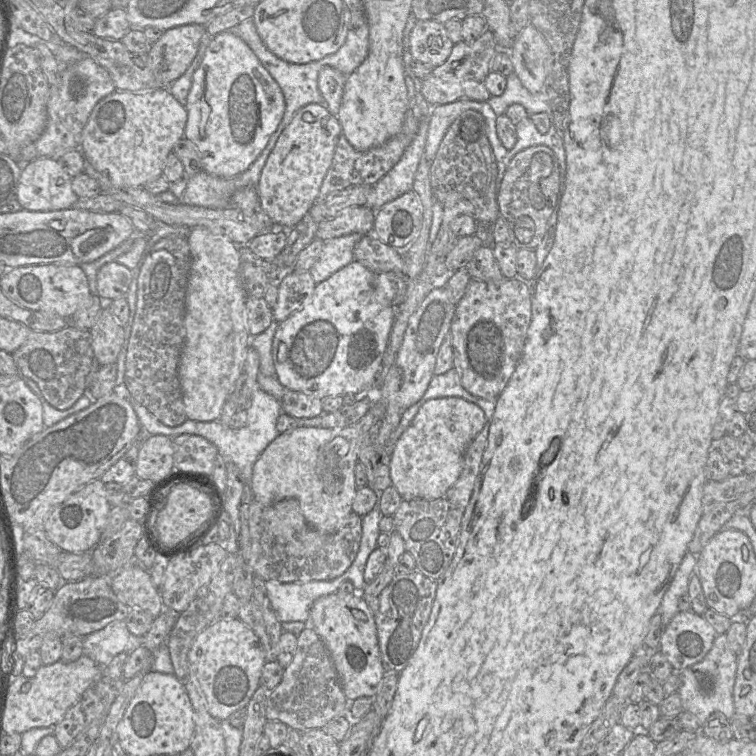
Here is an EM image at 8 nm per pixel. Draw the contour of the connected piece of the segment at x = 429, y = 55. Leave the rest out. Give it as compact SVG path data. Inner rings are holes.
M417 20L409 36L412 57L435 68L448 59L453 46L444 24L434 20Z

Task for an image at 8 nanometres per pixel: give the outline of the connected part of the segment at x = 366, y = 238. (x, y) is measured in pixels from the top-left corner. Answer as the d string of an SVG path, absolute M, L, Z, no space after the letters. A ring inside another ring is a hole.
M373 234L364 235L355 245L354 261L358 261L374 273L402 273L402 251L384 244Z

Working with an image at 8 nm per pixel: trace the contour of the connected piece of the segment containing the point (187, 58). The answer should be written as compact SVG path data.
M180 25L165 30L150 46L147 54L151 70L163 86L171 85L185 73L197 54L204 33L204 25Z

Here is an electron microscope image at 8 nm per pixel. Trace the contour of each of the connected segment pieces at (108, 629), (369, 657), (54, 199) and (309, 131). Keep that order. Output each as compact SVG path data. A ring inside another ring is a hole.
M116 620L84 637L83 654L100 666L107 666L119 653L130 653L143 643L144 636L132 634L124 620Z
M331 593L318 598L310 609L306 628L313 629L326 645L349 701L375 697L385 669L382 665L374 614L364 598L353 594Z
M37 158L23 164L16 190L16 199L29 211L55 211L73 207L78 196L72 189L72 177L52 158Z
M311 103L296 112L269 155L256 186L261 211L274 225L291 229L309 213L332 163L341 134L338 118L325 105ZM305 113L312 114L314 121L304 121Z

